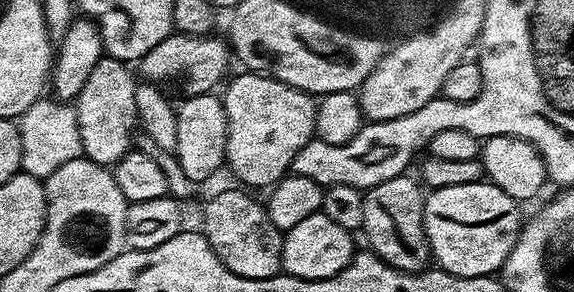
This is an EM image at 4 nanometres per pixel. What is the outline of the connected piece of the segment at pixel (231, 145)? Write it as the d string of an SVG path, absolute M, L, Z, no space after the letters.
M254 72L242 73L235 79L232 77L226 83L227 91L221 94L227 117L225 166L234 172L244 187L271 188L291 170L291 162L297 152L312 141L317 102L304 90L293 88L276 78Z

